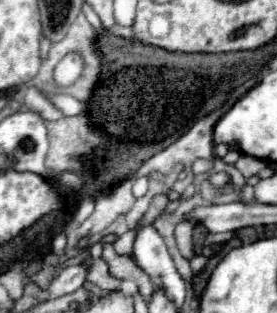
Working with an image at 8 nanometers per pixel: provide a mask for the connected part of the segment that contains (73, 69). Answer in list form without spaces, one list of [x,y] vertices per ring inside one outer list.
[[[70,53],[66,55],[54,69],[54,79],[58,85],[66,87],[72,85],[82,73],[82,57],[78,53]]]

